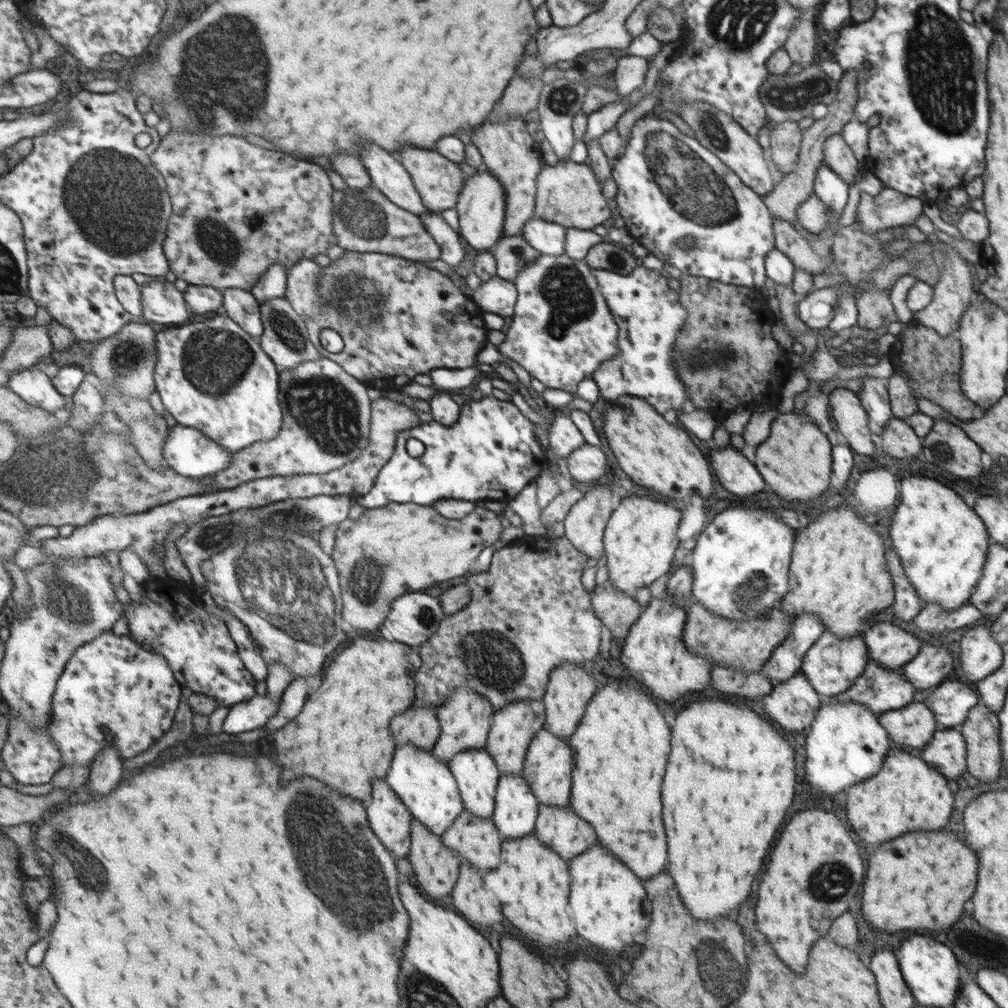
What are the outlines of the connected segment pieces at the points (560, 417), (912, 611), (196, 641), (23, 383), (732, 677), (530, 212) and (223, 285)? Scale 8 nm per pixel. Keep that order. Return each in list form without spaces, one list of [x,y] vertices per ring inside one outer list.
[[[557,410],[552,411],[553,420],[547,425],[548,449],[547,458],[550,464],[554,464],[557,458],[565,459],[579,445],[583,444],[581,433],[570,418]]]
[[[891,549],[889,554],[887,556],[888,571],[891,572],[895,591],[895,602],[891,605],[893,618],[901,622],[909,622],[924,607],[925,602],[919,598],[919,594],[907,580],[897,553]]]
[[[171,577],[150,578],[141,584],[145,598],[133,601],[125,606],[126,622],[133,637],[150,648],[152,652],[162,654],[173,669],[176,679],[194,693],[214,698],[220,706],[232,708],[246,702],[257,694],[257,679],[239,656],[238,645],[230,633],[230,628],[219,616],[203,607],[201,600],[189,592],[189,585]]]
[[[32,367],[21,372],[15,372],[9,380],[11,387],[28,404],[49,410],[51,414],[65,409],[69,398],[61,394],[42,368]]]
[[[725,665],[713,666],[710,669],[711,686],[727,698],[739,698],[745,702],[754,702],[763,695],[769,695],[772,689],[770,680],[759,671],[744,673]]]
[[[496,110],[495,115],[491,115],[485,124],[473,129],[469,137],[469,141],[476,146],[481,155],[482,166],[496,176],[503,187],[505,193],[503,234],[505,236],[520,236],[523,223],[535,217],[536,176],[543,161],[539,158],[539,152],[533,148],[533,140],[527,133],[525,124],[521,117],[500,119]]]
[[[170,129],[161,144],[152,154],[155,168],[166,178],[167,186],[171,194],[174,211],[168,224],[168,240],[165,242],[165,252],[170,262],[170,269],[177,278],[185,280],[191,285],[212,286],[221,290],[228,288],[242,288],[251,291],[259,277],[269,270],[276,262],[283,263],[287,270],[294,267],[302,258],[313,260],[317,254],[327,254],[329,246],[337,244],[337,235],[333,232],[334,223],[334,192],[333,184],[329,180],[329,174],[319,164],[305,159],[293,158],[293,155],[283,152],[271,152],[259,146],[249,144],[243,138],[237,136],[213,136],[205,130]]]

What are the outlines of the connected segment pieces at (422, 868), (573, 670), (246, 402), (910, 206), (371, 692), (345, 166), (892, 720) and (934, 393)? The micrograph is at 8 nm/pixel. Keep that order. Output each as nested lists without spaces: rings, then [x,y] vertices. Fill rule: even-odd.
[[[419,820],[411,824],[411,848],[407,856],[419,888],[432,899],[447,896],[457,878],[459,858],[443,846],[441,837],[429,832]]]
[[[561,663],[555,667],[550,672],[546,690],[541,698],[546,708],[546,720],[543,727],[549,729],[556,737],[568,741],[577,723],[581,720],[585,704],[589,702],[594,692],[595,682],[591,674],[587,674],[587,669],[569,663]]]
[[[216,315],[212,319],[208,319],[204,322],[190,323],[180,327],[172,326],[159,328],[158,344],[159,364],[157,364],[156,372],[156,381],[158,384],[157,391],[166,411],[168,411],[179,424],[199,429],[231,452],[242,451],[244,448],[250,447],[252,444],[275,438],[279,434],[284,418],[281,400],[282,384],[280,381],[280,370],[274,364],[274,361],[271,360],[270,356],[263,351],[259,339],[251,336],[250,333],[245,332],[245,329],[236,320],[233,320],[229,315]]]
[[[885,186],[877,196],[871,196],[861,191],[856,209],[855,223],[859,223],[862,226],[862,231],[866,233],[891,229],[901,224],[912,224],[922,214],[921,202],[922,198],[910,197]]]
[[[354,634],[349,646],[329,666],[321,688],[308,697],[303,712],[275,732],[279,764],[283,764],[283,780],[295,780],[297,776],[309,774],[327,782],[335,790],[339,788],[347,796],[355,796],[358,802],[363,800],[368,807],[372,803],[374,780],[386,778],[398,746],[392,735],[391,720],[413,704],[415,676],[421,664],[418,650],[408,644],[387,640],[381,635]]]
[[[341,151],[333,155],[329,160],[334,170],[343,178],[344,182],[353,188],[363,190],[372,184],[372,178],[367,167],[360,158]]]
[[[921,697],[907,703],[903,708],[882,712],[879,714],[878,720],[880,725],[888,732],[888,739],[896,744],[896,748],[904,751],[925,747],[937,730],[936,718]]]
[[[910,320],[903,332],[899,332],[895,336],[895,342],[885,359],[888,370],[900,372],[899,374],[908,378],[906,382],[913,390],[913,396],[916,395],[932,402],[963,422],[985,416],[984,410],[977,408],[973,402],[963,396],[959,382],[963,359],[962,345],[949,342],[947,336],[939,337],[928,327],[915,322],[915,320]]]

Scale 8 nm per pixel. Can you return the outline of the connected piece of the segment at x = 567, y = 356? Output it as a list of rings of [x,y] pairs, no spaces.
[[[544,255],[526,264],[512,280],[516,288],[516,301],[511,323],[505,338],[496,350],[509,360],[521,366],[531,378],[536,379],[544,388],[554,388],[565,392],[575,390],[575,382],[591,378],[591,372],[607,360],[613,360],[619,352],[618,326],[598,291],[595,277],[591,274],[585,260],[568,256]]]

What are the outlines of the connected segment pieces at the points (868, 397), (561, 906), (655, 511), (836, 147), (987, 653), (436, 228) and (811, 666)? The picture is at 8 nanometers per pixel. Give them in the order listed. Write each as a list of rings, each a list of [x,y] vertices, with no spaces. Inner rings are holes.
[[[867,377],[861,378],[860,386],[862,387],[856,396],[866,413],[866,425],[872,433],[880,435],[886,422],[894,417],[890,410],[890,402],[887,402],[885,386],[881,384],[879,378]]]
[[[534,833],[525,835],[523,838],[507,840],[507,844],[501,845],[500,863],[497,868],[483,873],[482,883],[490,890],[500,902],[500,909],[503,916],[529,940],[535,940],[535,944],[541,944],[545,948],[555,948],[563,944],[565,940],[575,936],[573,924],[567,916],[567,896],[570,896],[570,868],[563,862],[563,859],[553,850],[545,848]]]
[[[622,496],[619,505],[607,519],[602,543],[608,580],[616,589],[631,595],[641,586],[648,586],[671,568],[677,548],[679,510],[646,496]]]
[[[841,134],[825,138],[822,155],[822,162],[835,171],[848,184],[848,188],[853,185],[857,174],[857,159],[851,156],[851,149],[842,140]]]
[[[973,626],[964,630],[963,635],[959,641],[958,648],[959,660],[956,666],[961,666],[961,673],[956,673],[959,677],[963,674],[962,680],[971,680],[974,684],[977,684],[982,678],[985,678],[988,674],[991,674],[1002,663],[1002,648],[1001,645],[992,636],[990,630],[985,626]]]
[[[423,211],[418,214],[418,219],[441,249],[440,258],[443,262],[451,268],[457,266],[463,258],[464,251],[451,217],[443,213]]]
[[[823,630],[810,650],[806,652],[801,671],[821,698],[829,698],[846,691],[864,671],[868,661],[868,650],[862,635],[840,639],[828,630]]]

